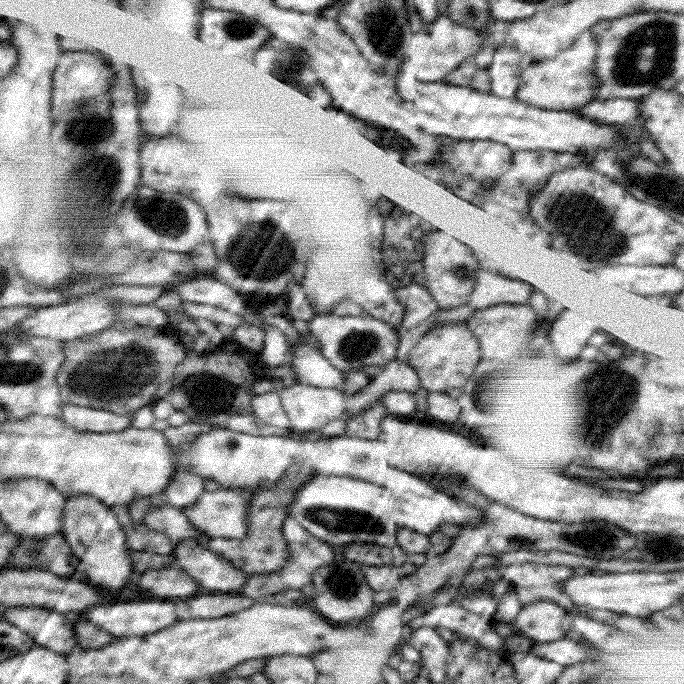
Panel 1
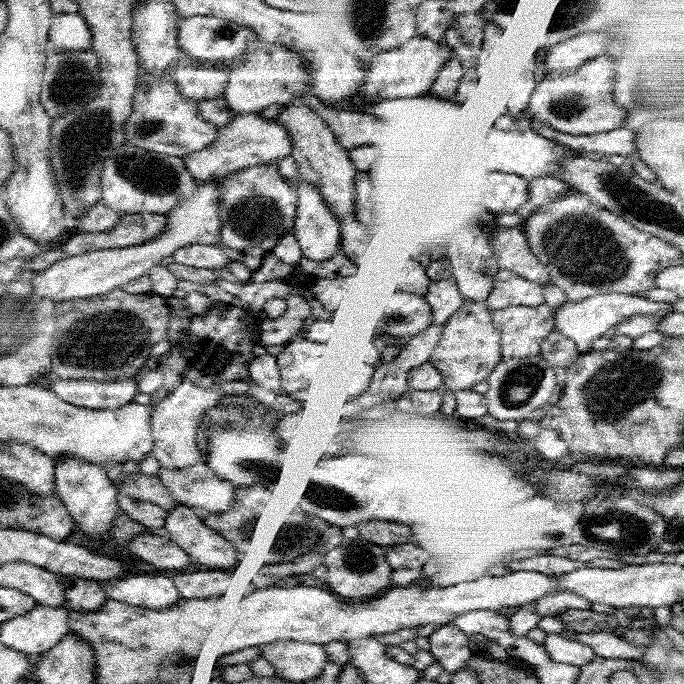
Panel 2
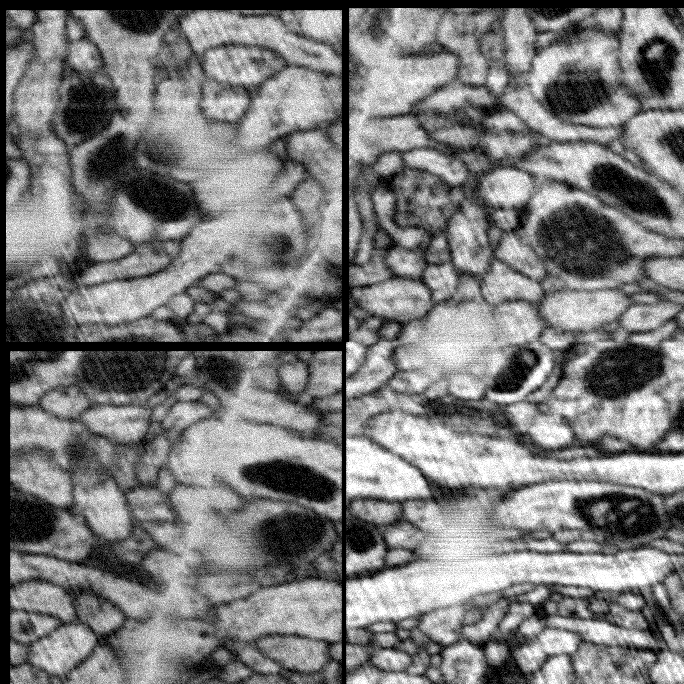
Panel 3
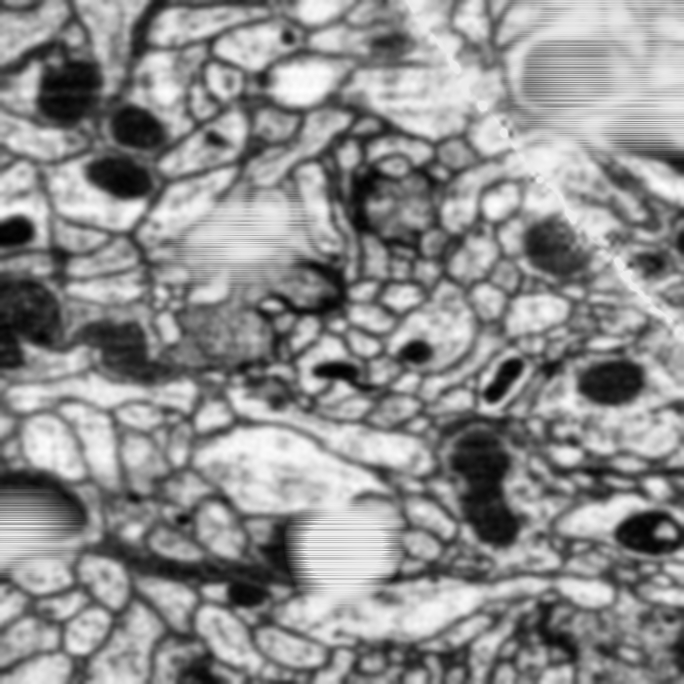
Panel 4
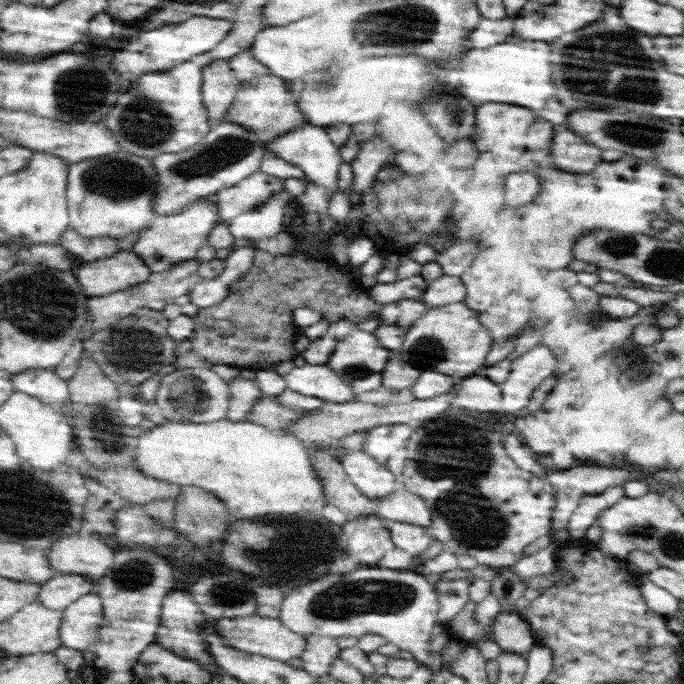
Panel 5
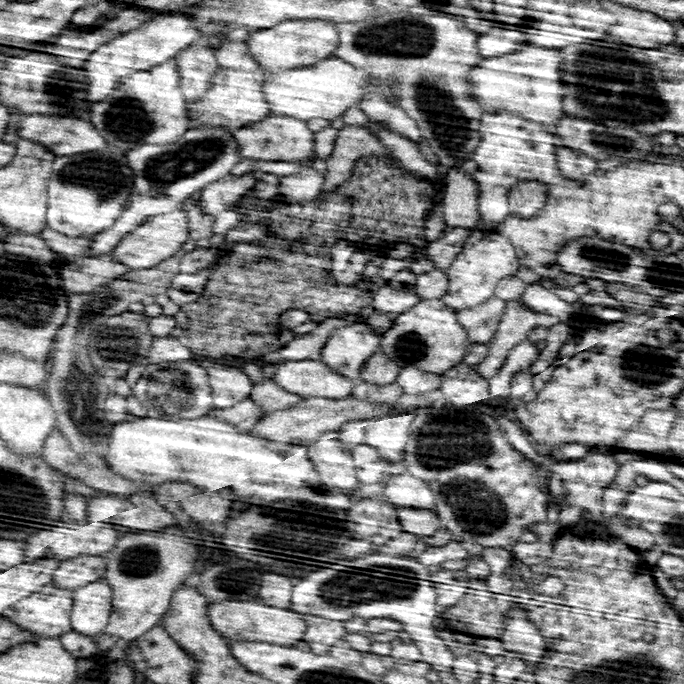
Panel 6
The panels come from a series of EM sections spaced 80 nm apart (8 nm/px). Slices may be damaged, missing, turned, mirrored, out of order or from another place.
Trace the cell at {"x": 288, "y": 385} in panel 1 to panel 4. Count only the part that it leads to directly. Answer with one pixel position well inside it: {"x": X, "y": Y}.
{"x": 328, "y": 367}

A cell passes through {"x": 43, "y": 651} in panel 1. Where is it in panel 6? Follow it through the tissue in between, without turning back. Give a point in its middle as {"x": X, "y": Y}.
{"x": 90, "y": 614}

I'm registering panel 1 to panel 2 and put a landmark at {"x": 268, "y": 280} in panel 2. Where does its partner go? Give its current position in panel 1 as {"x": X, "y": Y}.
{"x": 274, "y": 316}

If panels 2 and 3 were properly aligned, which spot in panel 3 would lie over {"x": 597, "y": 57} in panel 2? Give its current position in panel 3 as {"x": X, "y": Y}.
{"x": 590, "y": 47}

